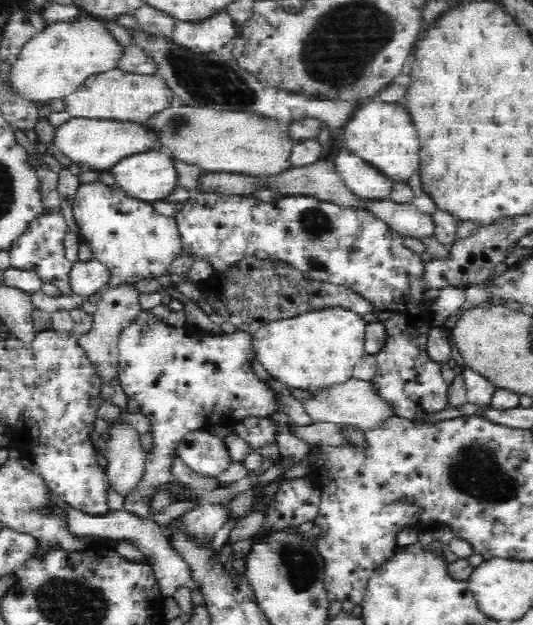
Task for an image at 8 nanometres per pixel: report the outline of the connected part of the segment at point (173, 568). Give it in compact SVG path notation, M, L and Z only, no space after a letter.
M68 505L67 531L67 535L78 537L80 540L108 538L108 540L124 540L138 547L142 553L146 554L147 563L153 570L162 600L173 597L174 592L180 586L188 586L191 589L193 587L192 580L189 579L188 566L173 551L167 536L161 530L161 526L154 521L152 515L142 517L126 508L118 509L118 511L108 510L104 515L88 514L80 510L73 511Z

